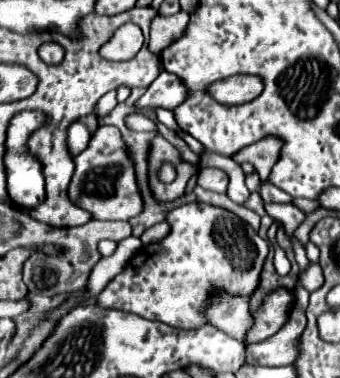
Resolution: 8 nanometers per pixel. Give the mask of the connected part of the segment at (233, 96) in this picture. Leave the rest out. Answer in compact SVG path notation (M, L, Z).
M236 74L224 80L218 80L208 86L208 94L220 104L239 105L250 102L260 96L264 90L264 82L260 76L252 74Z

